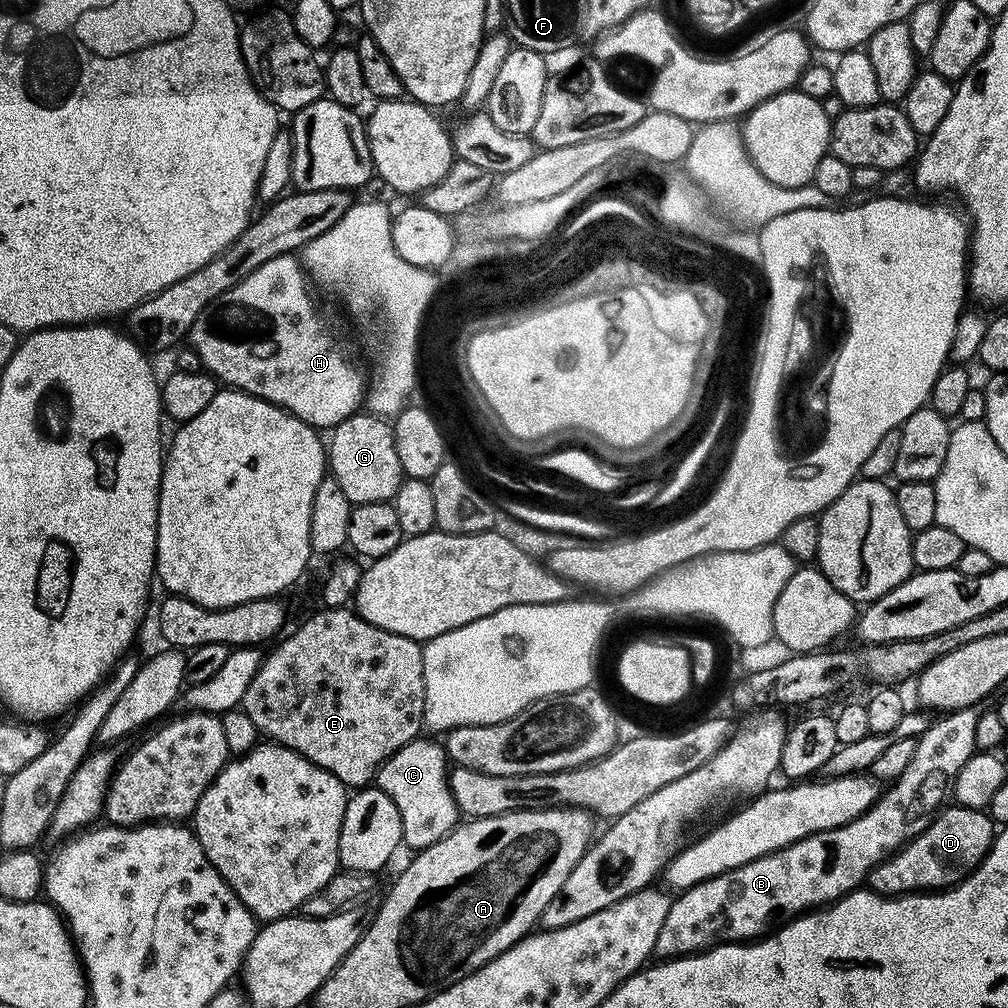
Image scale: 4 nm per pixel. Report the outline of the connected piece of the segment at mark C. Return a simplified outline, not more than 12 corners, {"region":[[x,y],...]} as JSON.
{"region":[[443,743],[389,756],[375,787],[398,806],[405,845],[438,842],[461,819]]}

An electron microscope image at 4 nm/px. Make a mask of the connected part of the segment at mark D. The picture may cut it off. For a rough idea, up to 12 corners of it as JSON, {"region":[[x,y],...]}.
{"region":[[945,807],[877,864],[879,896],[951,888],[992,849],[979,808]]}

